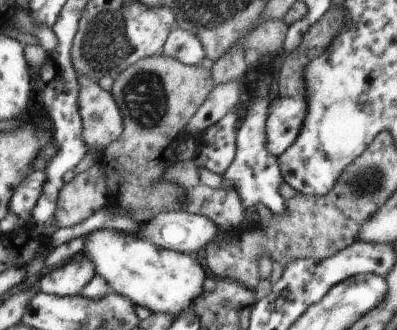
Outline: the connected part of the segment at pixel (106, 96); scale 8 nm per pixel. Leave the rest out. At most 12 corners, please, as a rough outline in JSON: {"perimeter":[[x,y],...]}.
{"perimeter":[[76,70],[88,148],[104,151],[125,131],[111,92]]}

